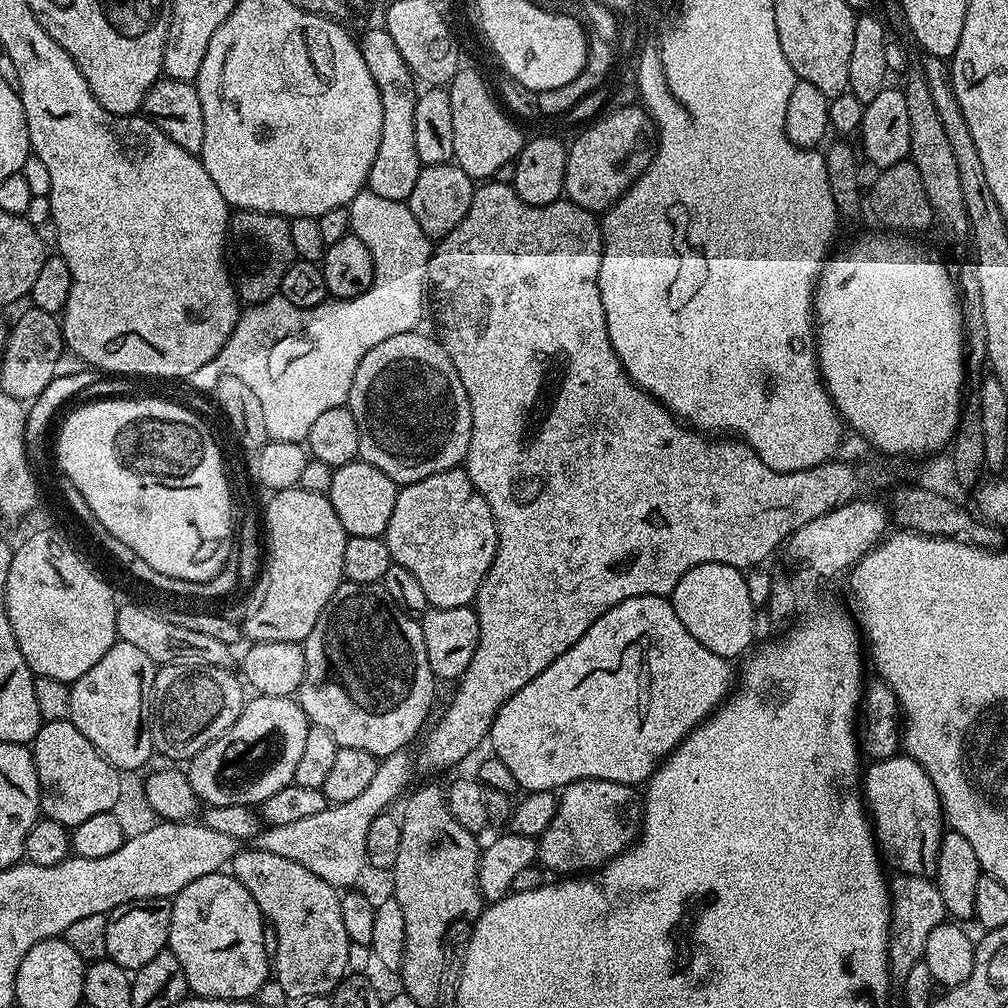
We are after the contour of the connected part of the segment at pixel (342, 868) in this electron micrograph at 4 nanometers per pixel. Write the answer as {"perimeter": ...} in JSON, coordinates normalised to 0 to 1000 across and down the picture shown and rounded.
{"perimeter":[[[398,744],[380,751],[373,759],[373,767],[367,780],[363,780],[363,784],[355,788],[355,792],[330,798],[318,807],[297,813],[296,815],[261,820],[253,831],[253,841],[264,843],[268,847],[280,847],[280,851],[288,851],[304,859],[304,863],[315,867],[315,871],[329,877],[334,883],[352,878],[349,876],[356,871],[357,864],[365,857],[363,827],[367,823],[367,815],[376,806],[388,803],[388,798],[397,789],[402,789],[401,781],[404,780],[409,766],[411,767],[411,754],[405,748]]]}

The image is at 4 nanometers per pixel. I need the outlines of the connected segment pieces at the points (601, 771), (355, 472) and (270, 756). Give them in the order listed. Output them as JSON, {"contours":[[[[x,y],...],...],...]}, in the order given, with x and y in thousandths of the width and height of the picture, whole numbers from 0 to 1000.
{"contours":[[[[630,591],[624,595],[618,595],[615,599],[608,601],[601,609],[594,611],[585,621],[585,625],[581,625],[581,629],[577,629],[577,633],[573,633],[573,637],[569,637],[569,641],[565,641],[565,645],[562,645],[562,649],[558,649],[550,657],[546,657],[546,661],[542,661],[542,665],[538,665],[538,669],[534,669],[534,673],[522,677],[522,681],[518,681],[518,685],[511,687],[496,701],[488,717],[487,745],[495,754],[502,756],[506,768],[510,768],[513,779],[517,783],[520,782],[521,787],[532,785],[551,787],[553,784],[559,784],[563,778],[571,777],[577,773],[604,773],[605,776],[628,780],[638,779],[651,765],[653,759],[696,715],[703,713],[706,707],[722,693],[728,683],[726,663],[722,659],[725,658],[719,652],[700,645],[700,641],[696,641],[696,637],[692,637],[692,633],[688,633],[688,629],[685,629],[685,625],[681,625],[681,621],[677,621],[673,609],[669,609],[666,594],[657,591]]],[[[354,454],[330,467],[327,486],[323,491],[331,502],[331,510],[335,510],[335,518],[339,518],[346,532],[371,534],[380,533],[385,527],[387,510],[391,510],[394,487],[395,481],[387,474],[383,474],[379,466]]],[[[251,689],[232,720],[186,755],[185,769],[195,795],[212,802],[233,798],[258,800],[291,777],[306,721],[306,710],[291,691]]]]}

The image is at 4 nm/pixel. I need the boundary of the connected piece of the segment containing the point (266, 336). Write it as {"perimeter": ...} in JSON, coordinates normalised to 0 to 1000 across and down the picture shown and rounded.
{"perimeter":[[[362,188],[356,190],[352,196],[349,197],[344,208],[348,233],[356,236],[363,244],[363,248],[369,250],[369,255],[371,256],[371,276],[369,277],[369,283],[359,292],[355,292],[346,298],[326,296],[322,298],[321,301],[312,304],[311,306],[292,304],[292,300],[284,300],[284,296],[277,292],[270,294],[259,302],[243,305],[241,309],[239,309],[238,315],[235,317],[232,327],[228,331],[228,335],[222,340],[218,350],[208,359],[204,359],[204,363],[192,367],[192,371],[188,374],[188,381],[191,381],[192,384],[206,385],[206,387],[213,386],[219,373],[240,375],[240,379],[244,379],[244,383],[248,383],[249,389],[256,394],[256,399],[260,403],[260,415],[264,415],[264,427],[266,428],[267,434],[271,437],[292,438],[293,440],[305,438],[306,432],[308,431],[308,423],[312,423],[313,417],[315,416],[322,407],[331,407],[332,405],[339,405],[344,402],[347,383],[351,379],[351,367],[355,367],[355,359],[359,359],[359,355],[363,355],[363,351],[367,351],[367,347],[371,347],[371,343],[375,343],[375,339],[383,339],[383,335],[391,335],[391,331],[411,329],[418,324],[417,313],[421,310],[421,302],[423,306],[425,261],[429,255],[429,247],[431,245],[430,239],[421,231],[419,224],[415,224],[415,219],[411,217],[411,212],[400,198],[378,196],[376,192],[371,192],[370,190]]]}

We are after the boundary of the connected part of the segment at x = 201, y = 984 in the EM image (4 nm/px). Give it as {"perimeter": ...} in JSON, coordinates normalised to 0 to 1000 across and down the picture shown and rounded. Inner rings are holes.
{"perimeter":[[[219,863],[204,867],[188,879],[185,879],[170,894],[171,910],[166,943],[181,954],[188,981],[193,987],[209,992],[249,992],[260,977],[268,971],[268,945],[264,942],[262,922],[264,914],[258,905],[256,895],[248,891],[248,883],[240,879],[234,870]]]}

